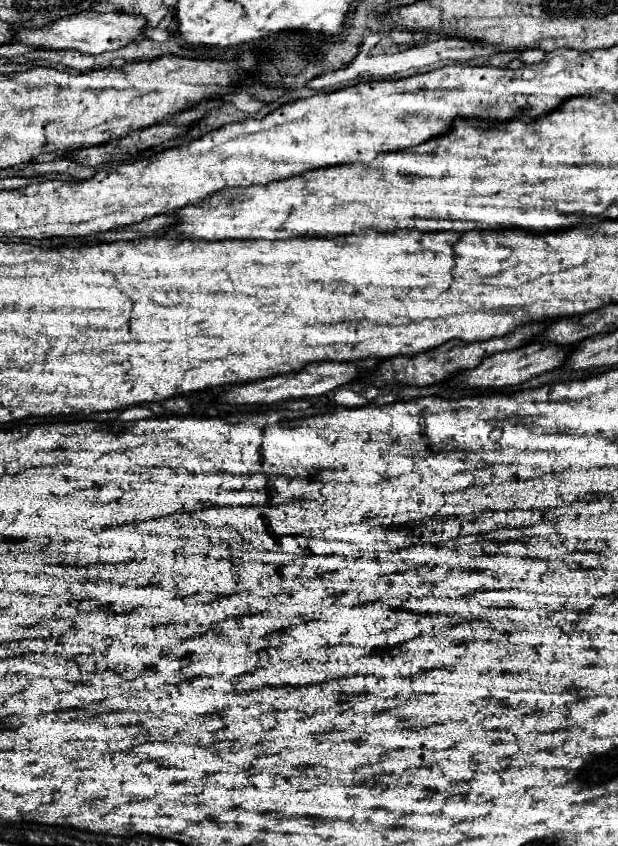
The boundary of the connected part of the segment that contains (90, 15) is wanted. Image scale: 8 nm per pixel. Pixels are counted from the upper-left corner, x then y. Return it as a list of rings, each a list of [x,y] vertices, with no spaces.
[[[93,10],[79,12],[75,16],[67,16],[63,20],[55,20],[55,24],[49,24],[49,28],[23,28],[19,36],[15,36],[13,42],[21,42],[25,46],[35,46],[35,48],[45,48],[45,50],[79,50],[83,54],[101,54],[109,50],[117,50],[141,36],[141,30],[145,28],[145,20],[141,16],[131,16],[131,14],[97,14]]]

